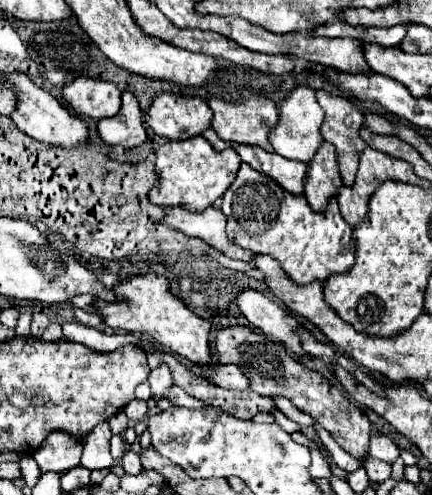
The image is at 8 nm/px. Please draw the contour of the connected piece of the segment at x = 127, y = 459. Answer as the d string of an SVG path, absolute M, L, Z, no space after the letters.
M127 451L123 455L121 465L124 472L131 475L139 474L143 470L139 454L133 453L133 451Z

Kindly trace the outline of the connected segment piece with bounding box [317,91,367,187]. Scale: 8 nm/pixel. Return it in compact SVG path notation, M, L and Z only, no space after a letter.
M317 91L317 101L325 111L325 121L321 125L321 135L325 141L329 141L331 145L335 145L337 149L337 161L339 161L339 173L341 179L347 187L353 185L355 173L357 173L357 165L359 165L359 153L367 147L365 141L359 137L359 129L363 125L363 115L361 111L343 95L331 95L327 91Z

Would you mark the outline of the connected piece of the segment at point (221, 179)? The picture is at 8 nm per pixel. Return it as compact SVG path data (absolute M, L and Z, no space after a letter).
M201 135L185 141L167 141L155 151L155 155L159 183L151 189L149 199L155 205L183 205L189 211L203 211L213 205L233 183L241 165L241 157L239 153L235 153L235 149L229 147L225 151L215 151Z

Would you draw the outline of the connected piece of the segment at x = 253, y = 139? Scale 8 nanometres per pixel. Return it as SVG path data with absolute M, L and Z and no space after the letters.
M247 87L247 89L241 89L241 99L237 99L237 101L227 101L221 97L209 97L207 103L215 113L211 127L217 131L217 135L223 141L247 143L247 145L257 145L257 147L263 147L267 151L273 151L273 147L267 139L267 133L277 121L277 105L269 97L265 97L257 89Z

